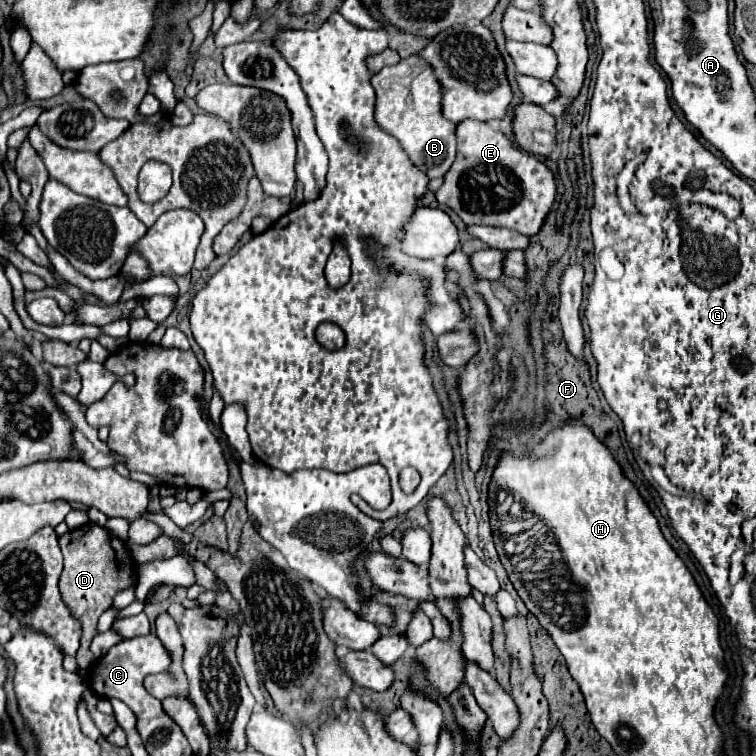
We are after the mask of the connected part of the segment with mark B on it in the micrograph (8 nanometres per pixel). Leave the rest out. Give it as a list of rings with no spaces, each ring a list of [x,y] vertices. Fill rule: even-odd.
[[[417,57],[401,59],[401,63],[397,63],[393,67],[383,67],[379,73],[373,73],[371,85],[373,85],[375,95],[377,95],[377,99],[375,99],[375,123],[379,125],[379,129],[383,129],[391,137],[395,137],[401,143],[403,151],[409,155],[411,163],[417,169],[421,169],[429,179],[443,177],[455,159],[455,135],[453,135],[455,123],[449,123],[441,115],[441,103],[439,103],[441,91],[439,91],[439,83],[437,83],[431,67],[429,67],[429,63],[425,63]]]

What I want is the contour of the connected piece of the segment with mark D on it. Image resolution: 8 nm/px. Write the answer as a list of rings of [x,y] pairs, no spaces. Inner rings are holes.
[[[87,523],[79,529],[73,529],[59,537],[59,547],[65,557],[65,567],[59,577],[59,591],[61,599],[71,611],[73,619],[81,623],[83,635],[81,635],[81,647],[77,651],[77,665],[79,669],[87,669],[93,665],[93,655],[89,651],[91,639],[97,635],[97,619],[103,611],[107,611],[113,603],[113,597],[131,587],[135,583],[135,561],[127,551],[127,545],[119,541],[113,533],[109,533],[105,527],[99,527],[95,523]]]

